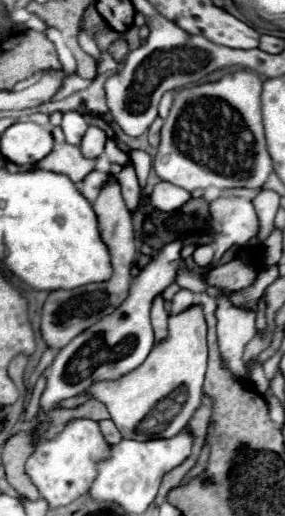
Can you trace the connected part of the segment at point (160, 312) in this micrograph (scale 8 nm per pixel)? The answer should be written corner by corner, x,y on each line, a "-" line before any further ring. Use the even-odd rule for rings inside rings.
156,296
152,310
150,310
150,318
152,318
152,328
154,328
154,342
162,342
166,340
166,328
168,328
168,312
164,310
164,298

